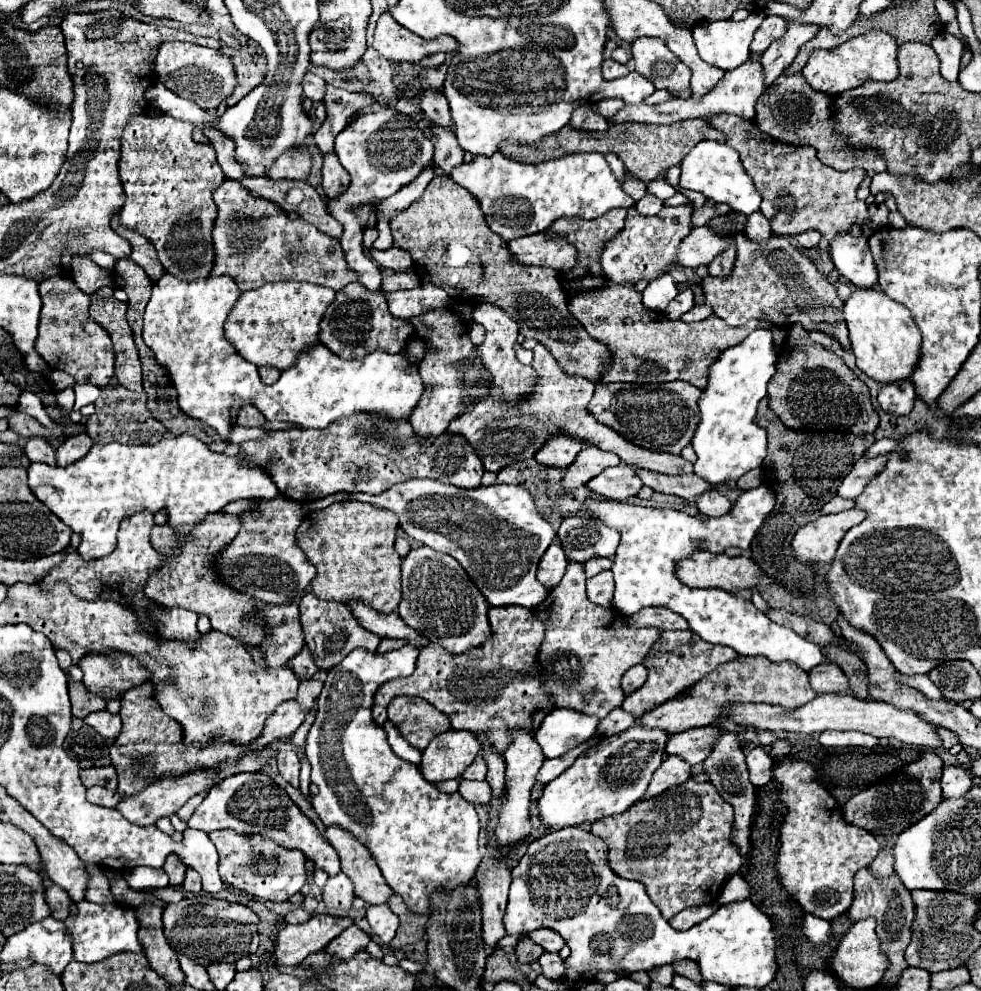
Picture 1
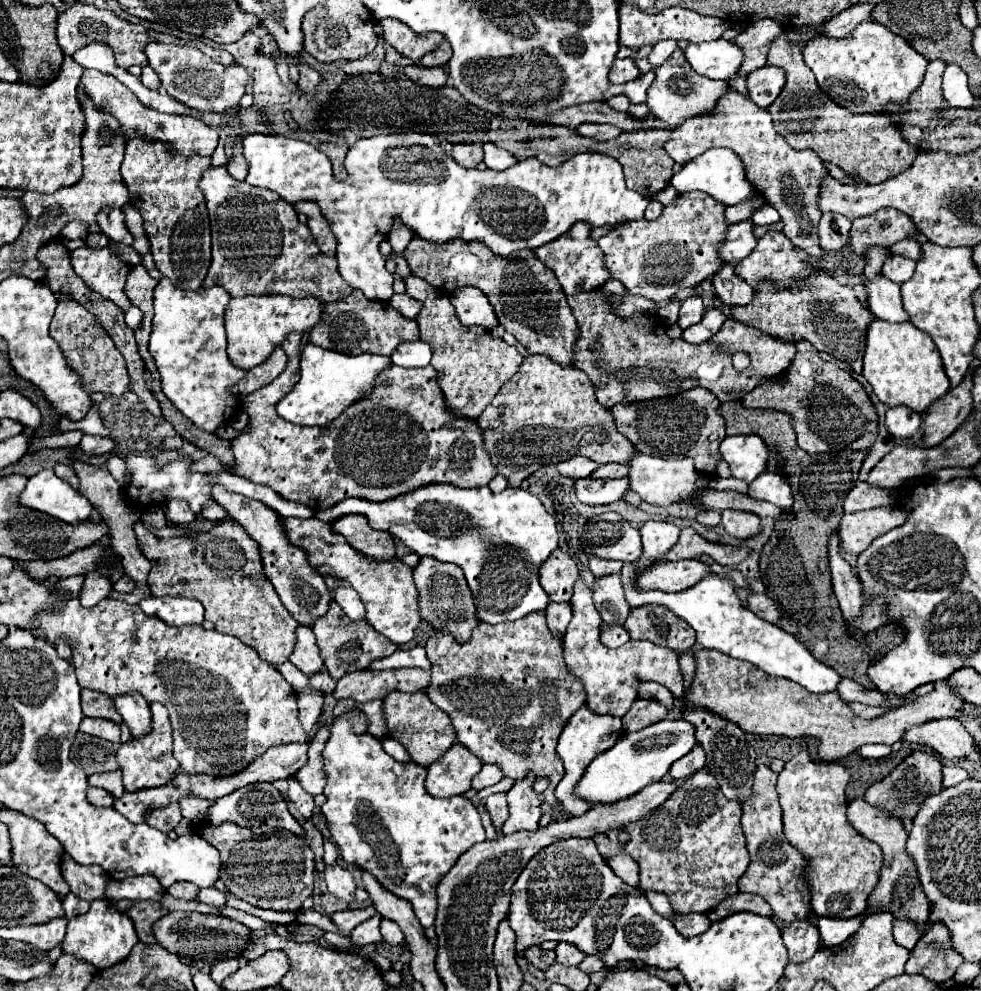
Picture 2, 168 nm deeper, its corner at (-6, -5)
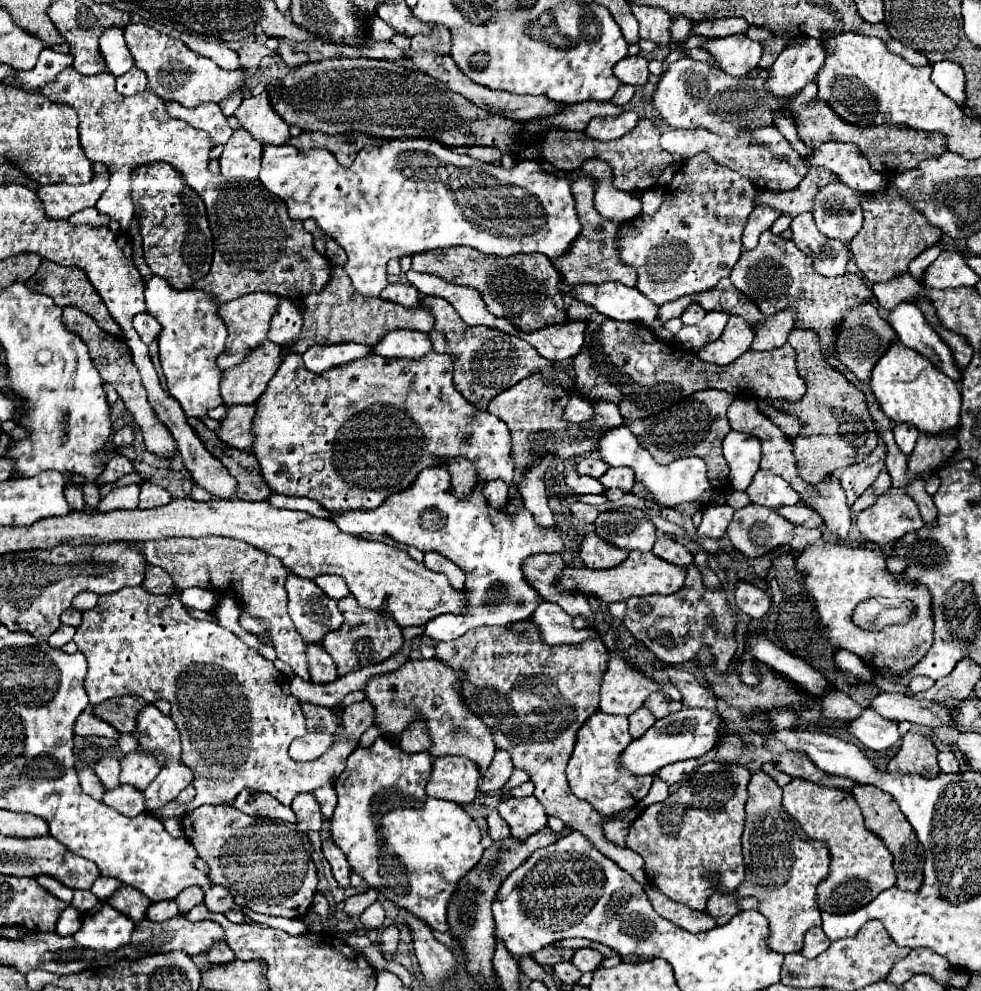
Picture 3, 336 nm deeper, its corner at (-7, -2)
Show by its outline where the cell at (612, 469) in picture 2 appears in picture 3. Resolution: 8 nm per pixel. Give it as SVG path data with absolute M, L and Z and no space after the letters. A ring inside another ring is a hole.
M609 467L607 473L599 479L605 487L619 487L623 491L631 491L635 483L635 475L629 467Z

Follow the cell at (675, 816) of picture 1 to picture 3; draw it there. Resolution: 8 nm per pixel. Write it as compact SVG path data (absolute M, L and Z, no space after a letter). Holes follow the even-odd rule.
M705 763L687 785L669 793L665 801L645 807L631 823L625 843L643 857L651 885L669 899L705 911L715 891L729 895L745 879L741 833L749 777L743 765ZM713 877L717 877L715 883Z

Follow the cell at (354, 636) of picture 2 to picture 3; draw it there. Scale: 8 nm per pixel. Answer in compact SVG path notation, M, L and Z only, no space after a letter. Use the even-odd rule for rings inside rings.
M353 595L339 601L339 611L343 611L345 623L341 625L341 629L327 633L323 637L323 649L333 657L339 675L355 671L359 665L363 667L381 663L401 651L403 647L401 629L397 629L397 625L393 625L389 617L381 617L381 613L373 613L371 609L361 609Z

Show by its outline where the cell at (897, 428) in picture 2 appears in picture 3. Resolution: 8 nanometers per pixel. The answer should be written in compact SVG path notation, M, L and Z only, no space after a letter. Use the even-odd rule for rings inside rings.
M897 423L897 425L893 427L893 435L895 435L895 441L897 441L899 449L901 449L905 455L911 455L919 431L913 429L909 423Z

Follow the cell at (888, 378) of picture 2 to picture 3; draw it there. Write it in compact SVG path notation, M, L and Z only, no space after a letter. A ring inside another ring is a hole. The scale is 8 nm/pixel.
M893 341L875 363L869 385L877 403L881 405L881 411L895 423L911 423L923 433L951 431L959 425L961 397L955 381L945 377L945 373L935 367L933 361L911 347Z

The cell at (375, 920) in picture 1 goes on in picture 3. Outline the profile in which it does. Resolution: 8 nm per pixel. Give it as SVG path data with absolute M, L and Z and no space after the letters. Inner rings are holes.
M395 925L385 927L381 933L381 951L383 951L385 959L393 957L393 953L397 951L397 943L399 943L399 929Z

